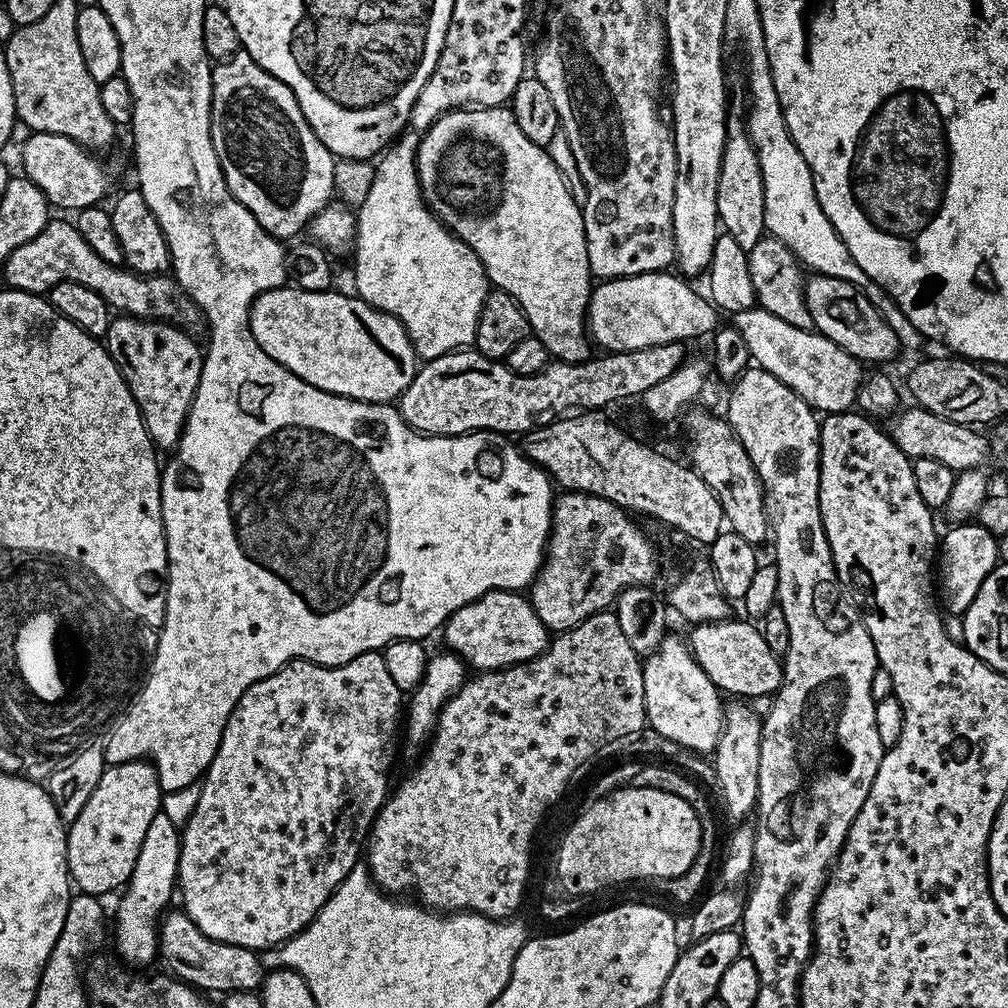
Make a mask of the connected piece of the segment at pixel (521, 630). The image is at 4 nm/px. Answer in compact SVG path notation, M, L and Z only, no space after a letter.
M487 592L478 599L471 600L449 616L442 635L448 643L445 644L447 651L455 652L469 669L476 668L472 670L480 672L497 672L500 668L512 668L515 664L533 660L536 656L541 656L550 643L549 630L532 608L531 599L520 592Z

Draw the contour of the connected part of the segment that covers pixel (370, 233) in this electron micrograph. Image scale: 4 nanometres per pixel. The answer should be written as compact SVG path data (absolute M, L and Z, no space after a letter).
M405 131L379 157L375 165L373 185L355 213L354 267L360 299L380 312L396 316L406 330L417 357L427 362L447 352L475 345L478 318L484 299L490 291L490 281L478 254L474 254L466 242L459 240L424 203L424 196L420 193L420 180L416 176L417 143L417 133Z

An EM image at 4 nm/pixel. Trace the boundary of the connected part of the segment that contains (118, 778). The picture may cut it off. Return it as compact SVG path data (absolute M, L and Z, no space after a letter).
M131 760L105 767L94 794L82 806L82 814L66 828L68 875L83 895L104 898L107 892L123 889L127 884L138 850L142 850L142 838L146 838L150 822L161 811L160 796L162 789L151 763Z

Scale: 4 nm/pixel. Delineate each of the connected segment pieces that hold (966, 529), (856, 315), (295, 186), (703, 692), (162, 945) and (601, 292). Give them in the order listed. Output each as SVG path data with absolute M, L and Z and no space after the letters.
M960 522L948 533L943 533L938 544L938 600L949 616L963 617L964 611L974 602L982 582L998 563L997 537L975 522Z
M812 274L807 277L804 297L810 310L813 329L842 346L857 360L873 360L876 363L873 365L880 366L883 360L892 360L896 352L901 351L894 330L890 330L888 323L880 317L880 311L864 297L861 289L855 288L850 282L833 276Z
M235 52L213 67L210 134L230 194L234 194L234 198L242 202L242 206L246 206L258 223L277 240L284 242L287 236L304 232L312 219L333 199L336 160L332 151L316 137L292 91L278 78L262 70L248 52Z
M669 634L643 661L644 689L646 690L647 727L678 742L682 750L697 754L715 753L720 731L724 728L725 705L720 704L720 689L706 678L706 670L698 666L696 656L688 646L687 639L680 640Z
M183 910L171 912L169 911L158 925L158 956L161 961L164 959L165 966L169 968L167 971L175 979L204 994L256 992L263 985L266 968L253 949L218 942L202 934L202 930L194 926L194 922Z
M671 271L647 272L637 276L617 276L605 279L597 283L592 289L592 296L588 299L588 315L586 317L586 332L591 343L596 344L605 353L609 352L633 352L642 350L646 346L658 346L659 344L679 344L689 342L695 336L707 337L716 331L716 308L713 301L707 295L699 296L691 288L689 281L679 274Z

